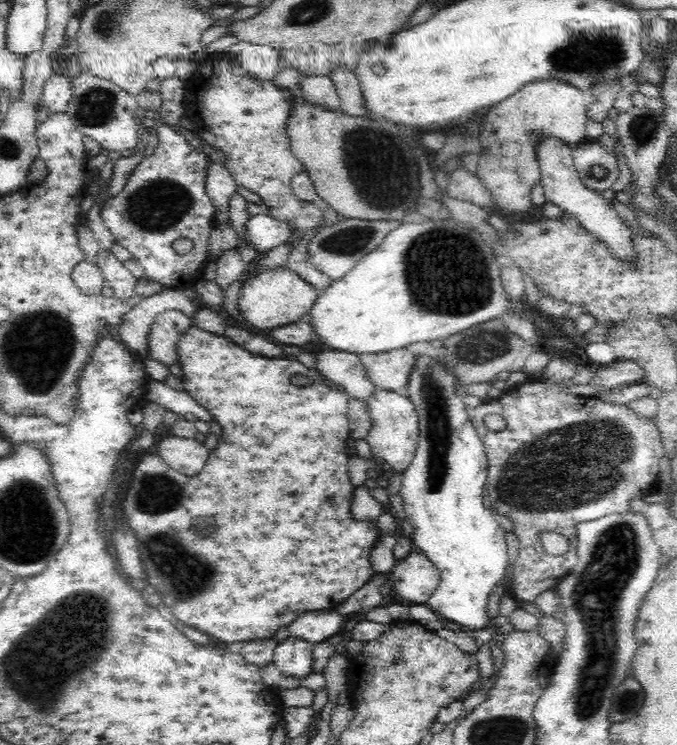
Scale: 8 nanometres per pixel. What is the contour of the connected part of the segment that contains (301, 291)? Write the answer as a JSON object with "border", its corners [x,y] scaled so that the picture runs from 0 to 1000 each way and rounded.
{"border":[[[421,357],[381,364],[366,372],[355,385],[350,412],[360,430],[375,440],[393,446],[409,438],[451,428],[471,397],[464,383],[452,380],[446,372],[440,370],[440,366]]]}

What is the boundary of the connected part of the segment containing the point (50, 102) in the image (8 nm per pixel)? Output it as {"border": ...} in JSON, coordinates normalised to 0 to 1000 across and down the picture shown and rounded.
{"border":[[[86,93],[65,110],[61,136],[74,152],[97,152],[106,129],[105,105]]]}

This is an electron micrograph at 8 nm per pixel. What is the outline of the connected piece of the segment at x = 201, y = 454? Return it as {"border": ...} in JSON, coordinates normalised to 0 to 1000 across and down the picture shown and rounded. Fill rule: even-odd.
{"border":[[[248,584],[229,605],[250,628],[275,639],[290,639],[301,628],[309,604],[290,589]]]}

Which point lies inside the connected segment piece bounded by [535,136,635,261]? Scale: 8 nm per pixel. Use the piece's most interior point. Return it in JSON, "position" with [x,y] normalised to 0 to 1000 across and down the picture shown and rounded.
{"position":[826,238]}

